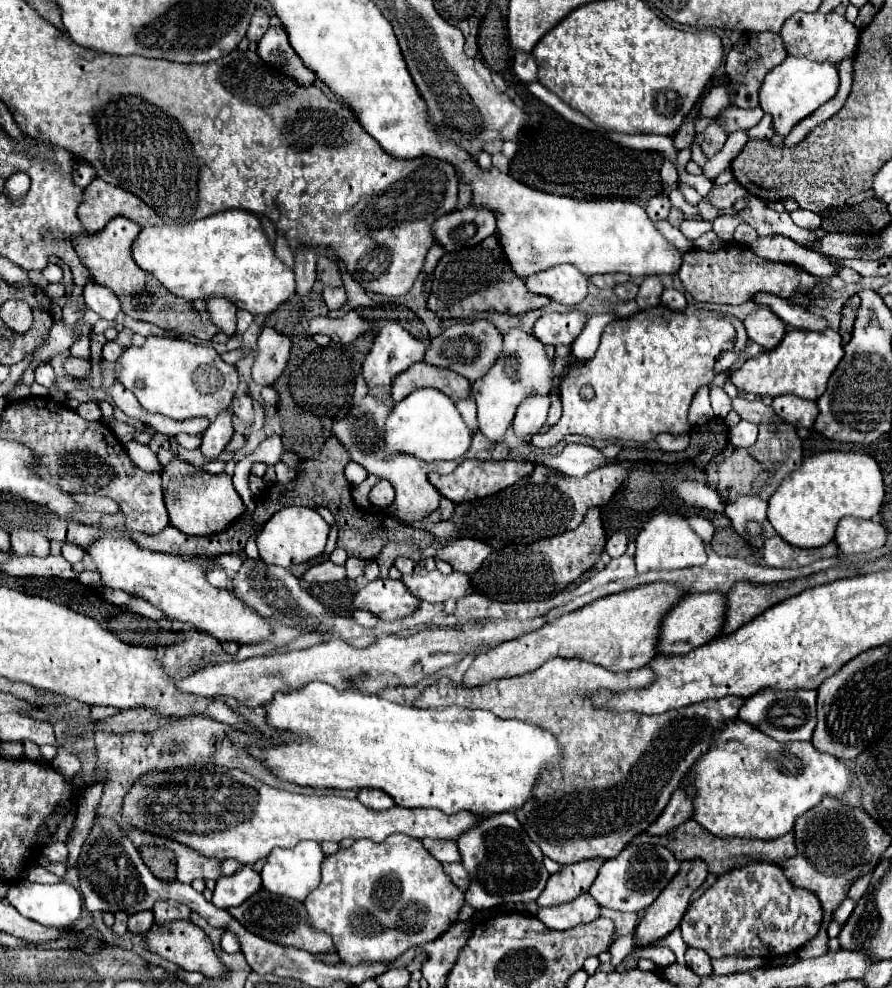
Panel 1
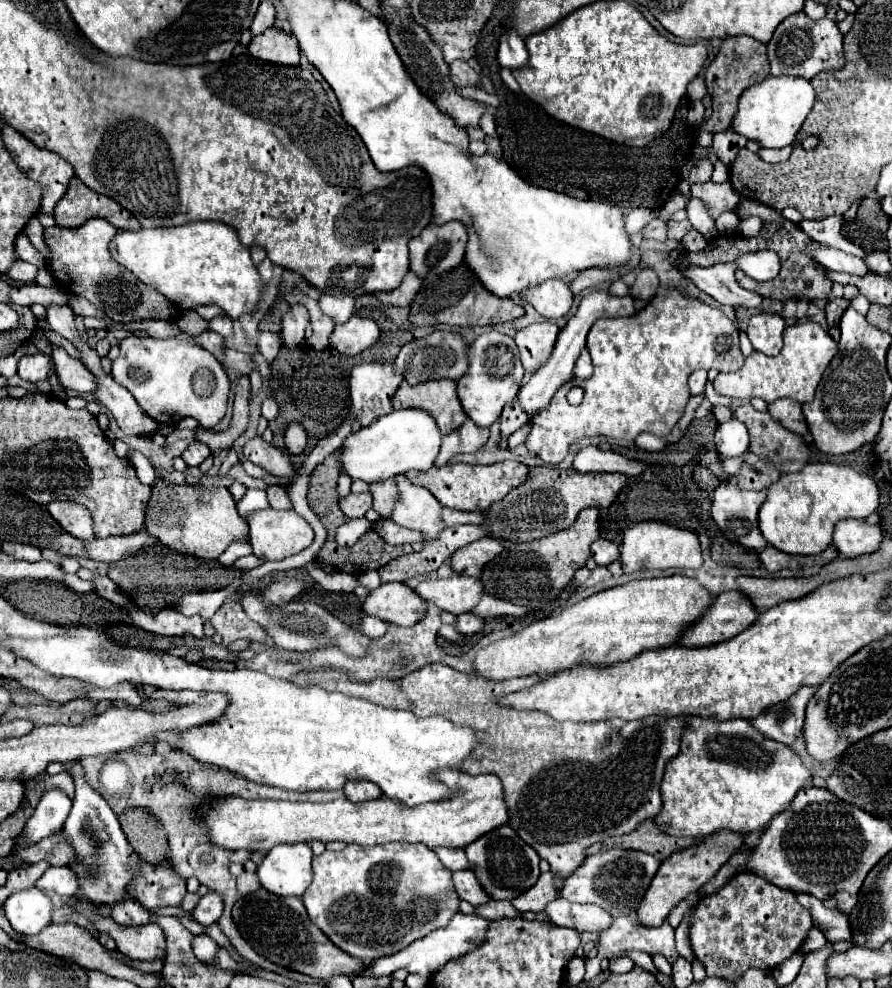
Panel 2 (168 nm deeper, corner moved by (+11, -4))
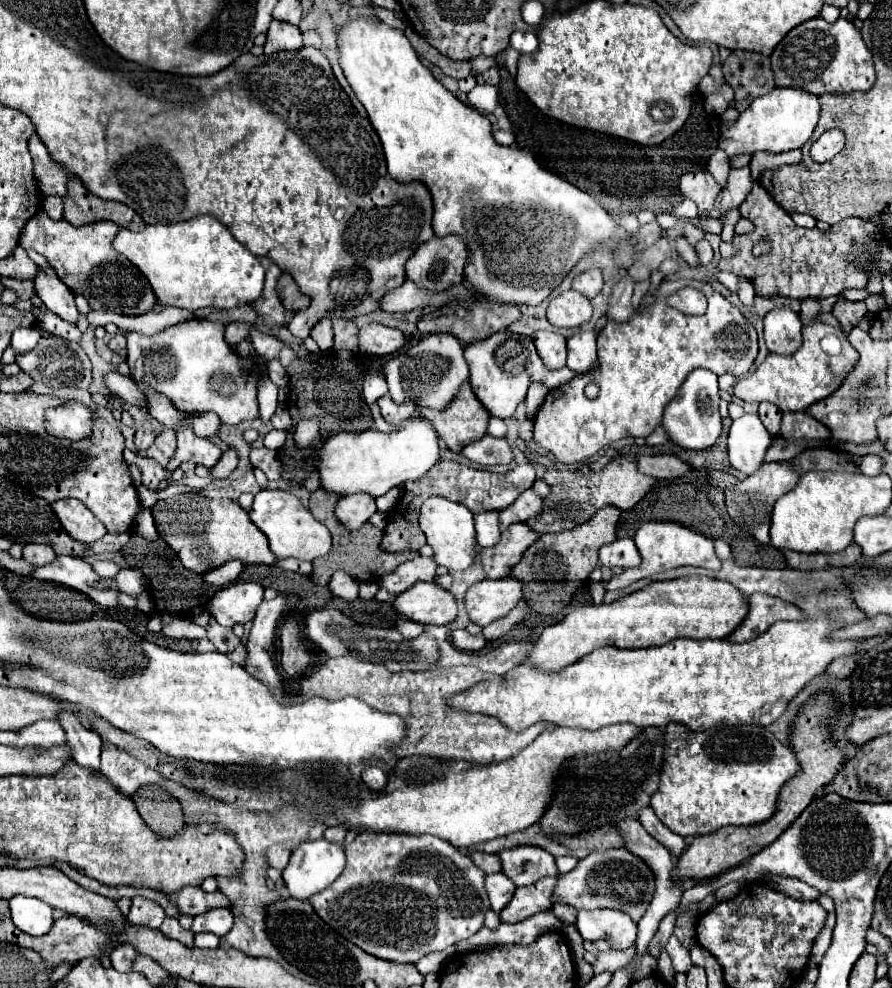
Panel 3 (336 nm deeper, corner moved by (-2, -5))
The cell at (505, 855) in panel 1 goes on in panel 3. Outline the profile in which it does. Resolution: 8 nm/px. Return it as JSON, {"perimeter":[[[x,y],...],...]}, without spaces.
{"perimeter":[[[514,846],[498,852],[502,872],[516,886],[532,886],[540,878],[558,876],[554,856],[538,846]]]}

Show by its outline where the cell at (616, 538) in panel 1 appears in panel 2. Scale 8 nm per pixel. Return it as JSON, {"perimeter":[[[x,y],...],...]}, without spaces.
{"perimeter":[[[597,539],[591,545],[591,557],[597,565],[609,565],[619,559],[619,547],[607,539]]]}

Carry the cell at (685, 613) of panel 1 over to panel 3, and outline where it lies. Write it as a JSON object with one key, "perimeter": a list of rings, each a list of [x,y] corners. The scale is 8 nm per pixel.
{"perimeter":[[[754,592],[748,596],[748,614],[742,624],[728,636],[730,642],[746,642],[754,640],[762,632],[766,632],[778,620],[802,620],[804,612],[780,598],[770,594]]]}

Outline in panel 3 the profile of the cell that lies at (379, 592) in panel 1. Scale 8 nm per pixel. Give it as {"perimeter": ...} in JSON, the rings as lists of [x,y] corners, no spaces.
{"perimeter":[[[414,584],[392,600],[398,614],[420,624],[448,624],[456,618],[456,600],[438,584]]]}

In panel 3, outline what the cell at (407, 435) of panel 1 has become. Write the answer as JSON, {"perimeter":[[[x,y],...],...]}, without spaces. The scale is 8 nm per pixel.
{"perimeter":[[[416,414],[408,420],[402,420],[394,432],[364,430],[334,434],[322,446],[316,468],[320,472],[320,484],[326,490],[342,496],[366,492],[376,498],[408,480],[422,480],[438,460],[440,446],[436,428]]]}

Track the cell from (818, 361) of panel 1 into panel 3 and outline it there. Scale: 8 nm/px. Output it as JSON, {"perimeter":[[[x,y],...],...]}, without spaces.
{"perimeter":[[[810,322],[802,328],[802,346],[790,356],[768,354],[766,360],[748,378],[738,380],[734,386],[734,396],[744,402],[772,402],[782,412],[806,410],[814,402],[824,400],[842,384],[846,372],[858,360],[858,352],[850,346],[846,334],[824,322]]]}

